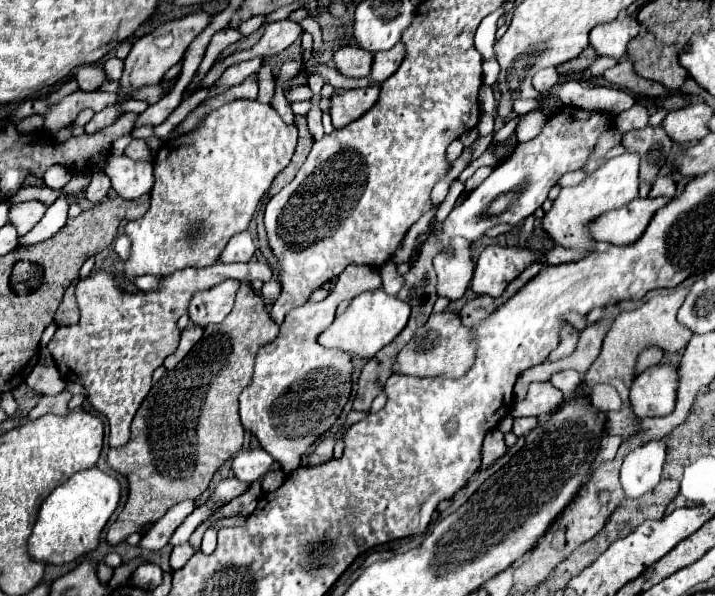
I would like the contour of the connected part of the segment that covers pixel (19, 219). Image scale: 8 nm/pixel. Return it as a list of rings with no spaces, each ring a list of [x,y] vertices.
[[[33,200],[33,202],[19,202],[13,204],[9,210],[9,222],[17,228],[19,236],[25,236],[47,212],[47,204]]]

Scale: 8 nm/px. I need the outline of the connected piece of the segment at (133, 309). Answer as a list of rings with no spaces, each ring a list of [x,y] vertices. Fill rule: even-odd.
[[[251,260],[251,262],[243,262],[243,264],[213,264],[209,268],[185,268],[179,270],[167,278],[163,278],[163,288],[157,292],[137,292],[137,294],[127,294],[121,292],[115,284],[115,278],[111,272],[97,272],[97,274],[89,274],[85,280],[79,280],[75,286],[75,296],[77,296],[77,304],[79,304],[79,314],[81,320],[79,324],[57,328],[53,338],[50,340],[47,348],[52,354],[55,366],[63,376],[65,382],[79,382],[85,386],[87,390],[87,400],[91,402],[91,406],[95,410],[99,410],[101,414],[107,416],[109,426],[111,426],[111,434],[109,434],[109,444],[111,448],[123,446],[129,442],[129,426],[131,420],[139,408],[139,404],[143,402],[143,398],[147,396],[147,392],[151,390],[151,374],[157,366],[163,364],[163,360],[175,352],[175,348],[179,346],[179,328],[177,328],[177,320],[187,312],[189,300],[203,290],[209,290],[217,284],[221,284],[223,280],[239,280],[239,282],[253,282],[253,280],[261,280],[261,282],[269,282],[273,278],[273,270],[269,268],[269,264],[259,262],[259,260]]]

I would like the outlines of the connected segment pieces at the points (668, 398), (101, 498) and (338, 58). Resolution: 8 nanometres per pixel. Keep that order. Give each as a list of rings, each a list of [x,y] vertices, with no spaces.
[[[657,364],[639,374],[631,384],[631,406],[635,416],[667,416],[675,408],[679,368]]]
[[[95,468],[75,472],[67,482],[57,486],[41,504],[37,522],[29,536],[29,554],[47,564],[71,562],[81,554],[97,548],[103,526],[109,522],[121,498],[121,484],[115,476]]]
[[[343,46],[333,56],[335,70],[347,78],[369,76],[371,62],[373,62],[373,54],[359,46]]]

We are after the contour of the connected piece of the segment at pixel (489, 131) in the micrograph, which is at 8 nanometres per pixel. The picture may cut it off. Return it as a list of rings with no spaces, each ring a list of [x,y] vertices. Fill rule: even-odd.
[[[486,114],[481,115],[479,124],[477,124],[477,130],[479,130],[479,134],[481,134],[481,136],[493,136],[494,120],[495,118],[486,116]]]

